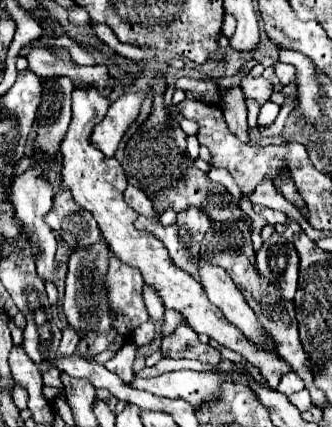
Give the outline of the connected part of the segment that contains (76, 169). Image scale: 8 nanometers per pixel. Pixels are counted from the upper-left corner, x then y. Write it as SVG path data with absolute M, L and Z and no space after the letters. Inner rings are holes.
M75 89L72 93L72 112L73 121L69 125L69 131L61 143L61 155L63 155L63 183L67 183L67 187L71 189L75 201L91 211L91 215L95 217L101 235L105 237L105 241L109 243L111 251L129 267L135 267L141 271L145 283L157 291L157 295L163 299L165 309L173 309L179 311L185 319L185 323L195 329L197 333L205 333L211 339L219 341L221 345L233 349L235 353L243 355L251 365L255 365L261 375L267 379L269 385L279 385L281 375L287 371L293 371L291 365L287 361L283 361L277 355L277 347L273 337L265 337L265 345L269 349L265 349L265 345L257 345L251 343L239 329L235 329L235 325L231 325L223 313L219 313L219 309L215 309L215 305L211 305L211 301L207 301L207 295L203 293L201 285L183 269L179 269L167 255L165 245L153 237L147 231L137 231L135 229L135 219L137 213L123 201L123 191L127 187L127 177L119 165L117 159L107 159L103 153L99 153L99 149L95 149L89 141L91 129L105 117L107 109L109 109L109 101L95 89Z

